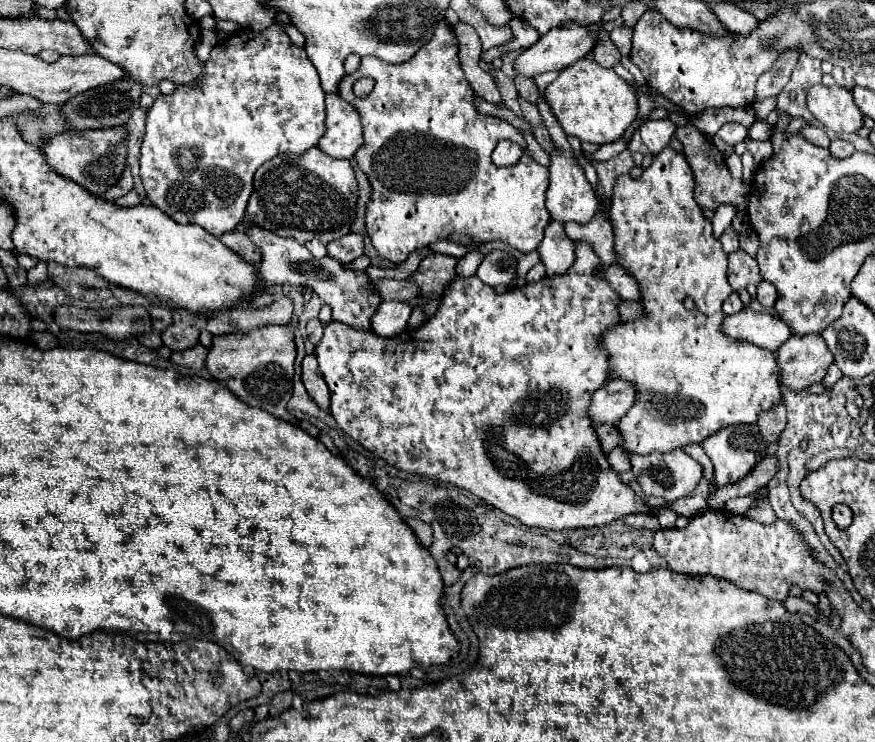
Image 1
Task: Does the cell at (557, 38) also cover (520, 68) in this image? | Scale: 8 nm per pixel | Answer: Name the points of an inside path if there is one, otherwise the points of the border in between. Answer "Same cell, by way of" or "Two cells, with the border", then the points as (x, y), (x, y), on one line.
Same cell, by way of (544, 60)

